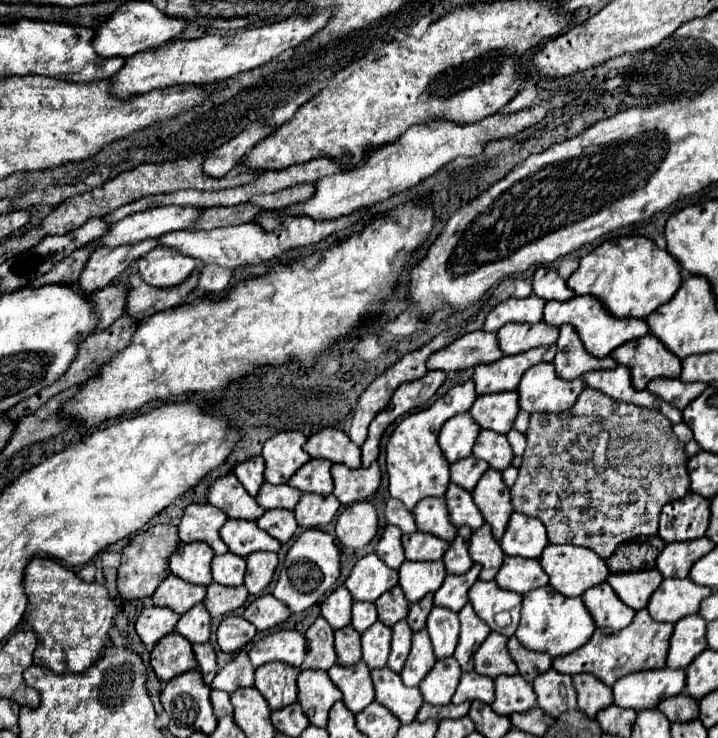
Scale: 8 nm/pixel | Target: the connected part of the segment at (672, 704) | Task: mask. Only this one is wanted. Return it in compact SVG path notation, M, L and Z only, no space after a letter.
M678 694L678 696L670 696L668 700L662 700L658 706L660 712L666 714L666 718L670 722L688 722L698 718L698 702L688 696L688 694Z

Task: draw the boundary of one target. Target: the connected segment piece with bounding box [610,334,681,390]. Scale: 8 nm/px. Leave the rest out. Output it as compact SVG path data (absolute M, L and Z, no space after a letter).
M652 334L622 344L610 352L610 358L630 368L632 386L636 390L644 390L654 378L677 378L681 373L681 360L668 352Z

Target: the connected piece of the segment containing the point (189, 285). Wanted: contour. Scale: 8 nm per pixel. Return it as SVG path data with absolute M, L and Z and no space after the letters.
M202 266L196 268L186 282L174 288L152 288L144 284L138 274L134 274L134 286L128 290L126 296L126 316L132 316L132 320L144 320L156 312L176 308L184 300L184 296L188 296L196 288L200 270Z

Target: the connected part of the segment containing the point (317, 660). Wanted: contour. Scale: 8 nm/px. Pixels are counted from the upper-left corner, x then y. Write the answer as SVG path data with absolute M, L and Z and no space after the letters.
M318 616L316 622L306 630L306 660L302 662L300 670L314 668L314 670L330 670L336 664L336 652L334 652L334 630L330 624Z

